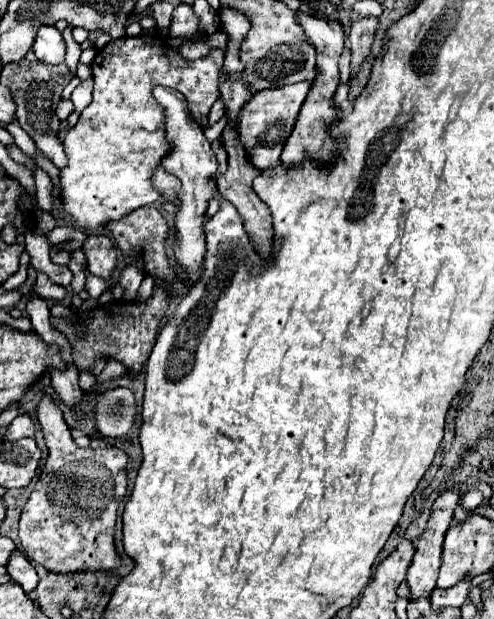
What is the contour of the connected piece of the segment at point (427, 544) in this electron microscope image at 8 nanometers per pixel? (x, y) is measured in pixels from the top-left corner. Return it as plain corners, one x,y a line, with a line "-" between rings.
446,490
440,494
440,498
436,498
434,506
432,506
432,516
428,520
428,526
424,530
424,534
418,538
416,544
416,554
412,558
412,564
408,568
408,586
410,586
410,600
418,600
418,598
428,598
430,592
436,588
436,578
438,578
438,566
442,564
442,542
444,542
444,534
450,528
452,522
452,512
458,506
458,490

